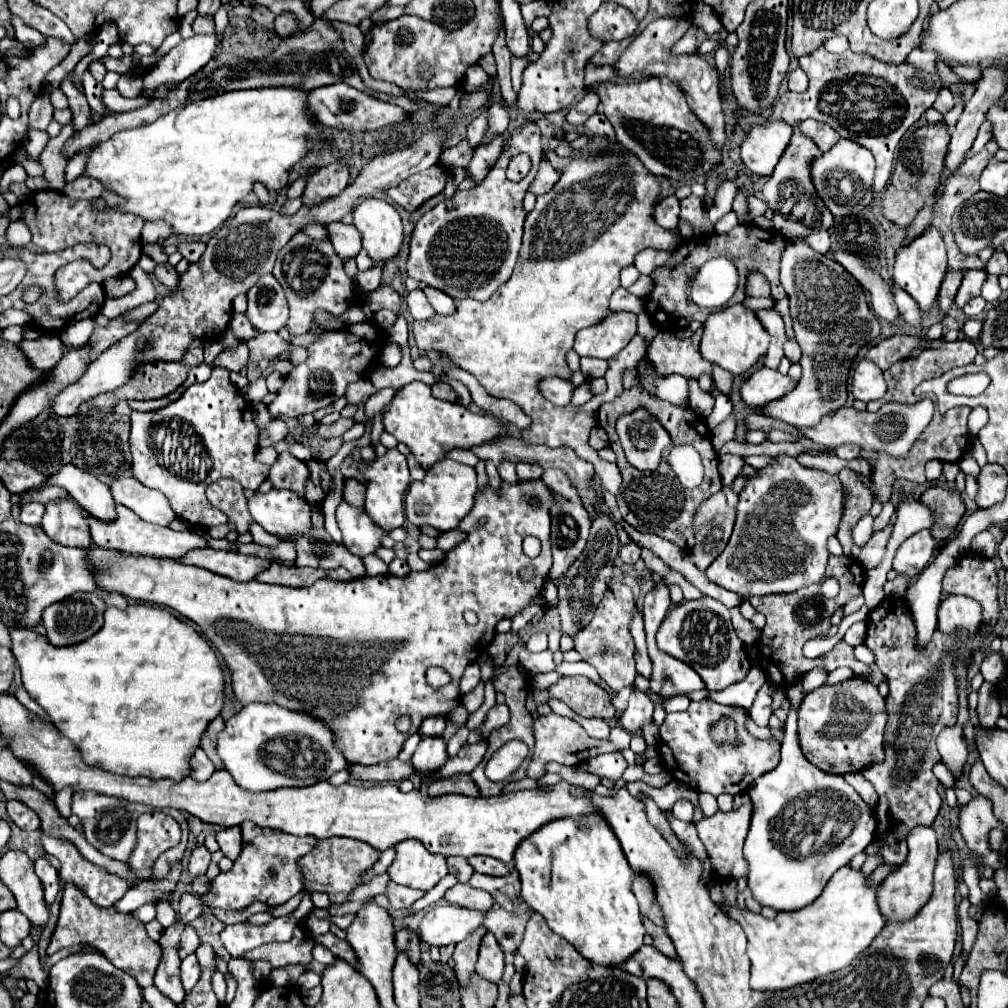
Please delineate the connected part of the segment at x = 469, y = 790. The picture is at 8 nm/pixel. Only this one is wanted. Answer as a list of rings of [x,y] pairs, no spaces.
[[[456,774],[452,778],[438,778],[428,784],[428,796],[442,796],[442,794],[464,794],[464,796],[478,796],[478,786],[472,782],[468,774]]]

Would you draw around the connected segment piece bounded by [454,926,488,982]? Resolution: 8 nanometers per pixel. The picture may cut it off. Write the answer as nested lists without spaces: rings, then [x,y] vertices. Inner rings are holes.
[[[478,926],[468,938],[464,938],[462,942],[456,944],[454,972],[460,982],[466,982],[466,978],[470,978],[470,974],[474,974],[474,962],[478,958],[478,942],[482,940],[482,936],[486,932],[488,932],[486,926]]]

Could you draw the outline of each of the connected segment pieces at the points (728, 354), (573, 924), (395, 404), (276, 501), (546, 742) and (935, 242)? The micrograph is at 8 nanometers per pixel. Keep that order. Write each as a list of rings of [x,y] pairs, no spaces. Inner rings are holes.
[[[734,304],[722,312],[712,314],[706,320],[704,326],[704,336],[700,342],[700,354],[706,358],[710,364],[716,364],[734,376],[740,376],[748,372],[768,350],[768,334],[762,330],[762,324],[758,322],[756,314],[742,304]]]
[[[590,814],[582,818],[562,818],[558,822],[550,822],[542,826],[536,834],[530,834],[522,846],[518,846],[518,854],[514,854],[514,864],[522,878],[522,898],[526,904],[542,914],[558,936],[566,938],[574,948],[592,964],[598,966],[618,966],[634,956],[642,948],[642,938],[646,934],[642,926],[642,918],[638,912],[636,896],[632,892],[634,872],[614,838],[610,826],[600,814]]]
[[[412,382],[396,392],[390,410],[384,414],[384,426],[386,432],[394,434],[398,442],[410,448],[416,462],[424,470],[428,470],[432,464],[442,460],[454,448],[472,450],[484,442],[502,440],[508,436],[508,430],[500,424],[498,418],[472,414],[462,404],[442,402],[432,396],[430,386],[426,386],[424,382]]]
[[[270,490],[266,494],[256,492],[248,498],[248,510],[254,522],[282,540],[294,540],[312,530],[312,508],[318,506],[310,506],[304,498],[298,498],[296,492],[288,490]]]
[[[556,714],[540,716],[534,722],[532,732],[534,732],[534,740],[536,740],[536,750],[534,750],[532,762],[528,766],[528,778],[542,778],[546,774],[546,764],[548,762],[558,762],[558,764],[564,764],[564,766],[578,766],[580,762],[586,762],[586,760],[590,760],[594,756],[624,750],[630,744],[630,734],[624,728],[614,726],[610,730],[608,740],[592,740],[592,738],[588,738],[586,730],[578,722],[574,722],[570,718],[556,716]]]
[[[926,230],[922,238],[916,238],[910,242],[910,246],[904,246],[902,250],[896,252],[896,264],[894,264],[894,284],[898,284],[902,290],[906,290],[920,306],[924,314],[928,314],[938,298],[940,284],[948,272],[946,264],[946,248],[942,242],[942,236],[938,230]]]

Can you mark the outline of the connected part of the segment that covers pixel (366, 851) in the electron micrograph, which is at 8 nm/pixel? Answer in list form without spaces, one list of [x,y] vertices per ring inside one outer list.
[[[326,838],[318,840],[314,850],[304,854],[298,860],[298,866],[302,870],[304,890],[306,892],[324,892],[330,898],[330,904],[346,904],[348,896],[362,884],[362,876],[366,870],[370,870],[376,860],[380,858],[380,852],[374,850],[366,842],[358,842],[352,838]]]

